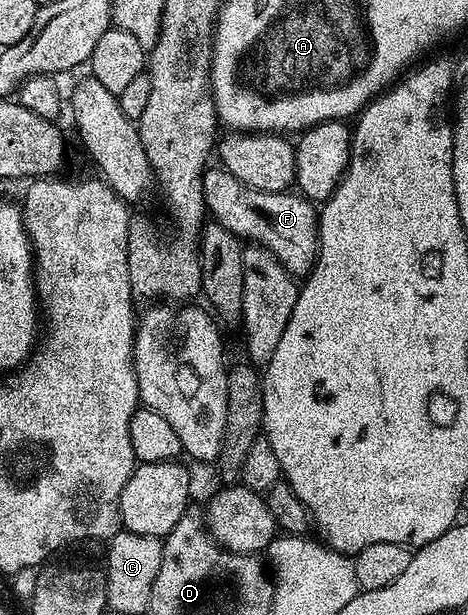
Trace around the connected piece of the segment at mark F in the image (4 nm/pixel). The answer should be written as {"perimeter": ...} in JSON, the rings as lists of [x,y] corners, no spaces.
{"perimeter":[[[209,165],[202,173],[202,189],[207,212],[223,229],[235,233],[237,238],[250,244],[265,247],[289,270],[294,277],[308,275],[317,260],[317,216],[318,208],[300,193],[267,193],[259,189],[251,189],[239,181],[231,172],[220,165]]]}

